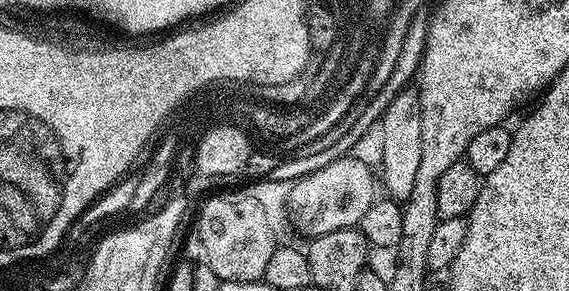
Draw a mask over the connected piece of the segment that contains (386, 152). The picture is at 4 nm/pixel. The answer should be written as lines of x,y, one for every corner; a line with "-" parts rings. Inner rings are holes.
406,87
403,91
399,91
399,95
395,95
395,99
389,105
384,106
383,112
379,117
379,130
381,129
381,173
379,169
379,181
390,198
398,203
408,201
412,188
415,187
415,175
419,172
419,159
423,155
423,123
421,122
421,90
417,87

